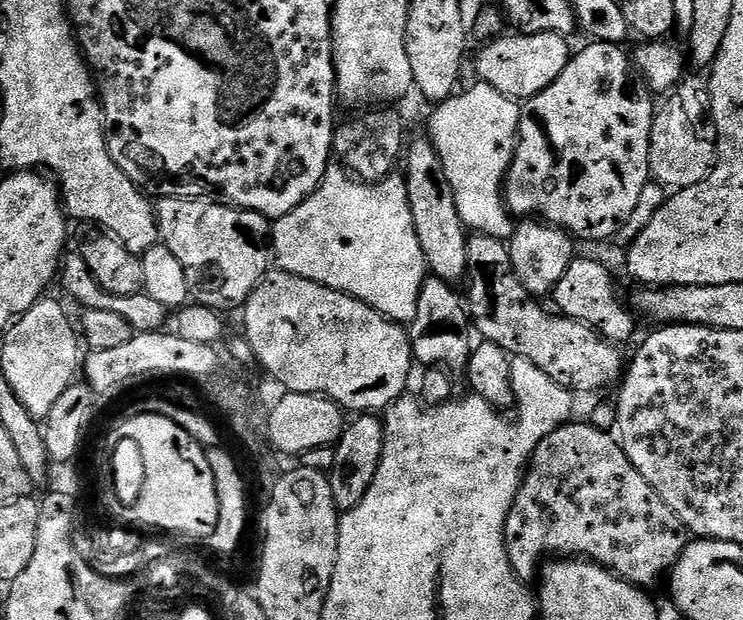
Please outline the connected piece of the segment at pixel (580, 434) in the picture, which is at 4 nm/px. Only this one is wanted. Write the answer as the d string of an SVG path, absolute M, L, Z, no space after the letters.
M569 422L554 430L532 451L504 531L514 574L520 580L532 582L539 577L546 558L587 558L609 568L627 584L652 590L663 576L665 579L671 573L684 553L684 547L690 543L689 530L682 518L662 502L658 490L638 474L611 431L595 428L591 422L576 423Z

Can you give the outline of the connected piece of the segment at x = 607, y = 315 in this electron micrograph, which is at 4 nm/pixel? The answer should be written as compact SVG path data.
M583 254L577 255L570 262L566 274L562 274L556 287L552 289L550 300L556 303L554 308L559 315L569 316L583 324L591 324L613 342L628 340L636 332L637 317L625 301L625 305L620 301L611 270L596 260L587 260Z

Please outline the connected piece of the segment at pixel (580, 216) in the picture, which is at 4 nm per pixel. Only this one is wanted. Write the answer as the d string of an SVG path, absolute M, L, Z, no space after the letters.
M599 42L589 43L589 48L584 48L575 53L568 61L566 70L554 78L546 90L542 90L538 95L527 101L520 110L520 135L516 146L516 153L512 159L512 165L508 167L508 176L504 180L504 203L508 205L509 213L516 218L543 218L558 228L564 229L569 236L580 240L608 240L632 215L636 212L636 207L640 204L640 199L644 196L644 187L650 183L650 173L648 169L648 159L650 158L650 138L651 126L654 115L654 105L652 106L653 93L647 84L644 83L643 76L640 75L633 57L628 56L625 50L618 44L601 44Z

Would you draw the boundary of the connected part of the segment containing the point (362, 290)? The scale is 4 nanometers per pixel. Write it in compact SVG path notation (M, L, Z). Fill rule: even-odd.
M329 166L322 182L316 187L316 192L308 196L302 203L296 207L290 214L286 214L282 219L275 221L274 224L274 260L276 260L283 271L294 274L298 278L306 278L326 286L330 290L345 292L348 296L358 298L362 302L369 304L374 310L378 310L384 316L389 316L397 324L405 326L411 325L414 314L418 314L418 298L425 280L430 273L428 263L422 254L422 246L418 240L418 234L414 228L414 214L410 208L410 198L408 197L408 184L404 181L403 175L393 174L384 180L375 182L365 182L351 174L343 167Z

